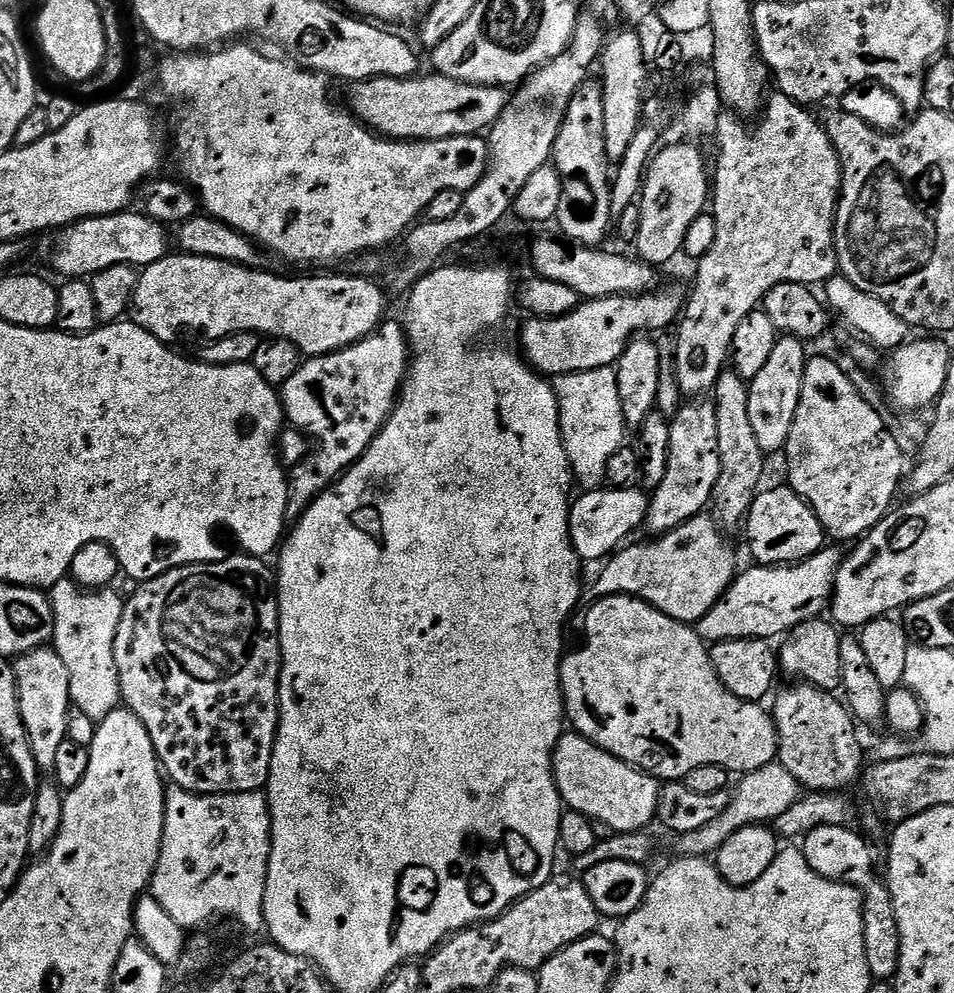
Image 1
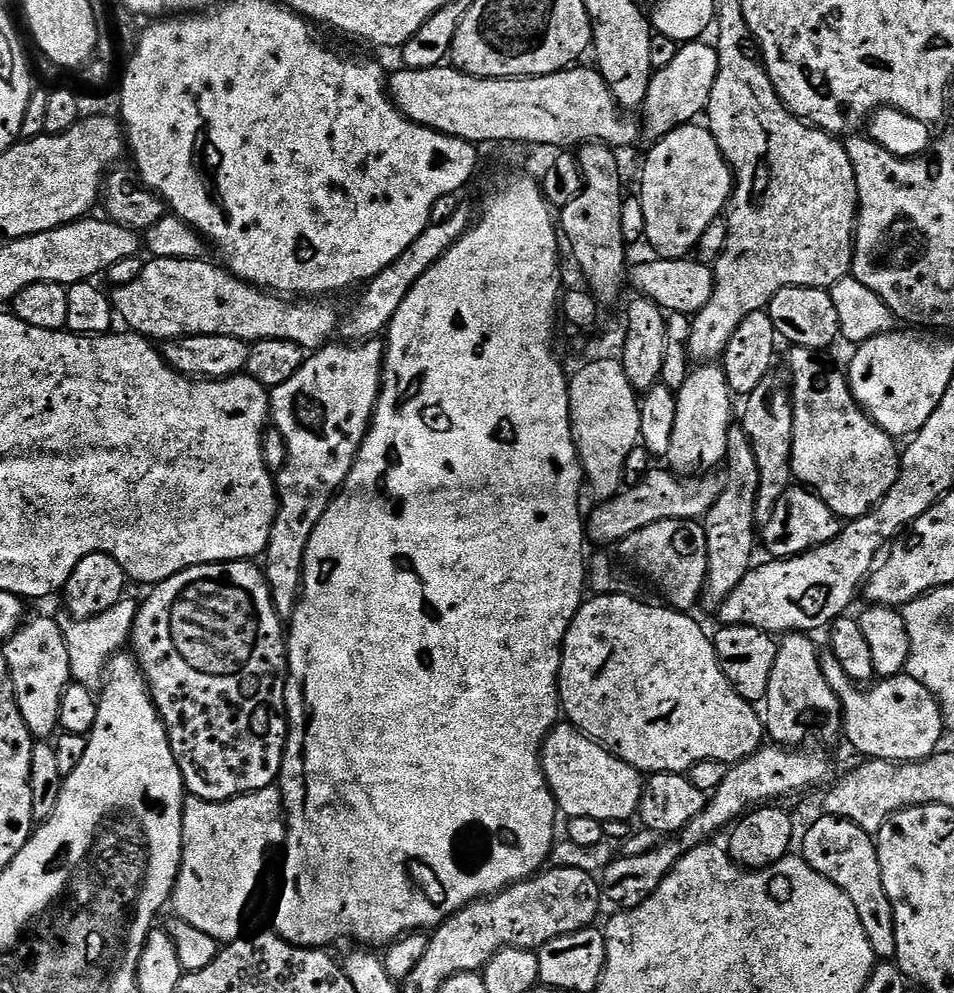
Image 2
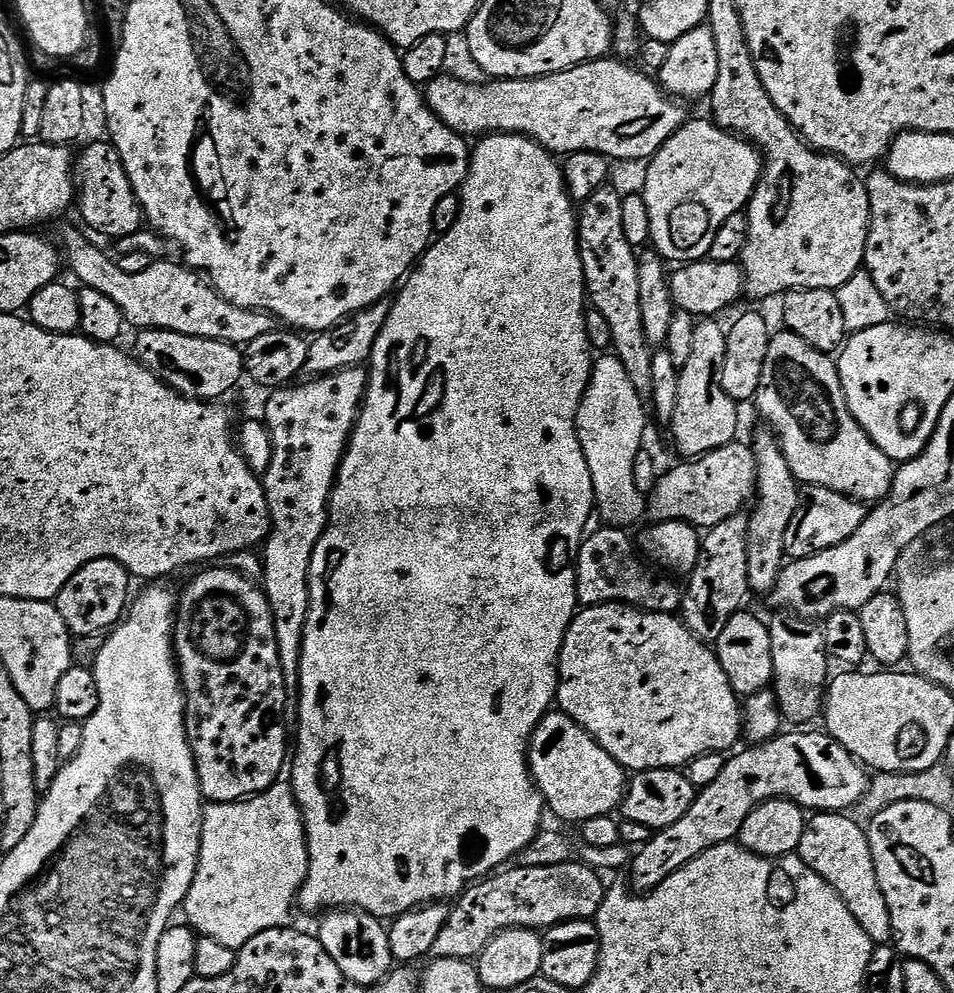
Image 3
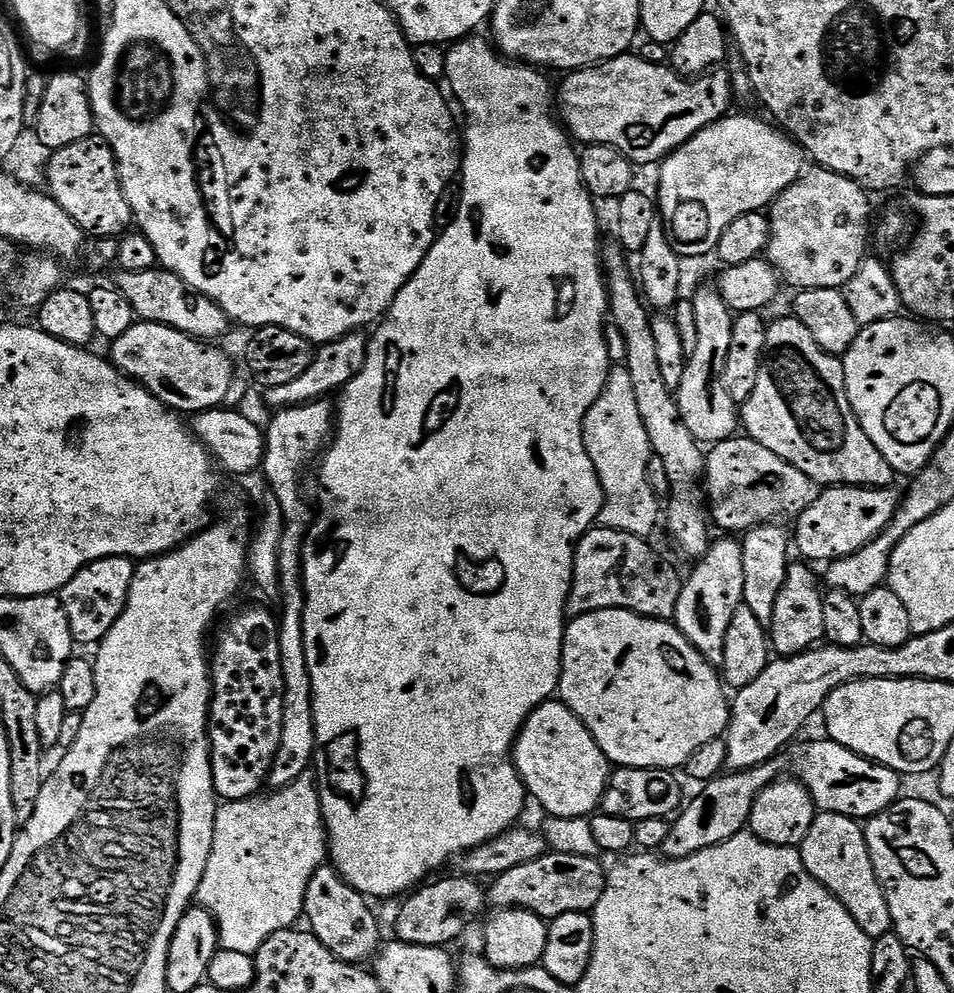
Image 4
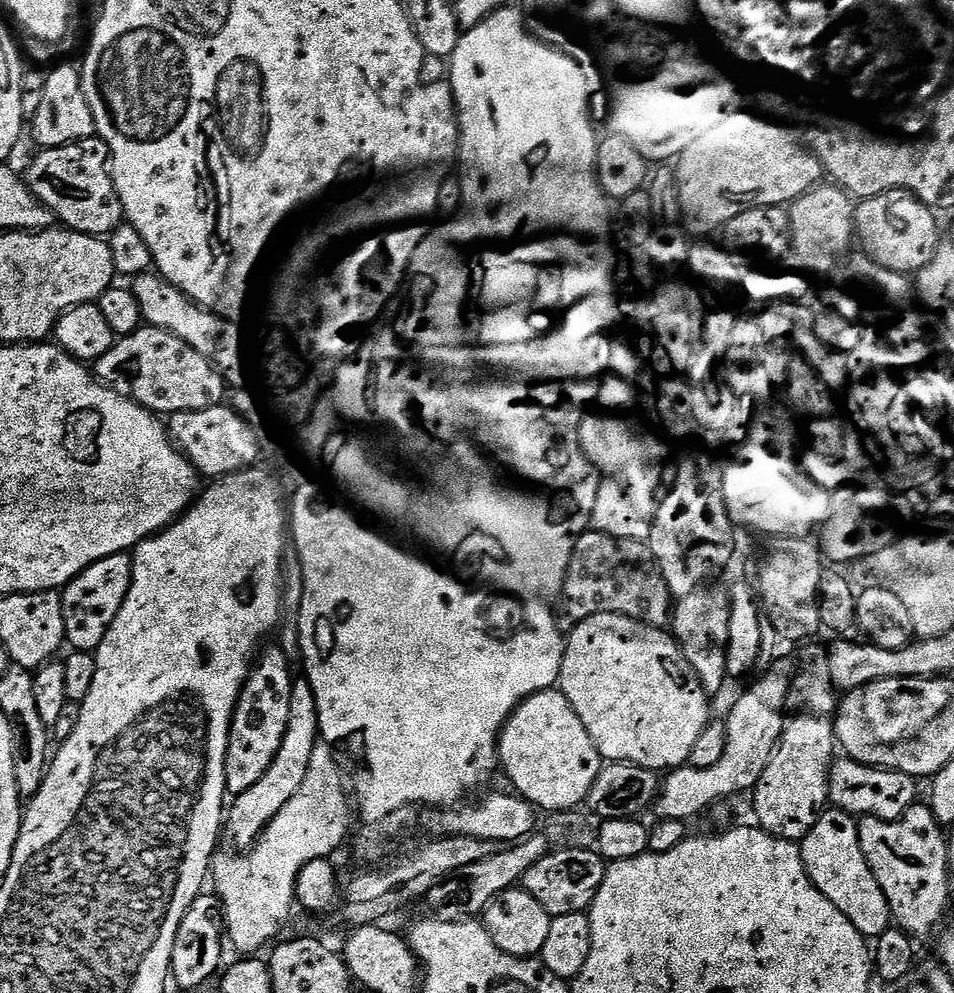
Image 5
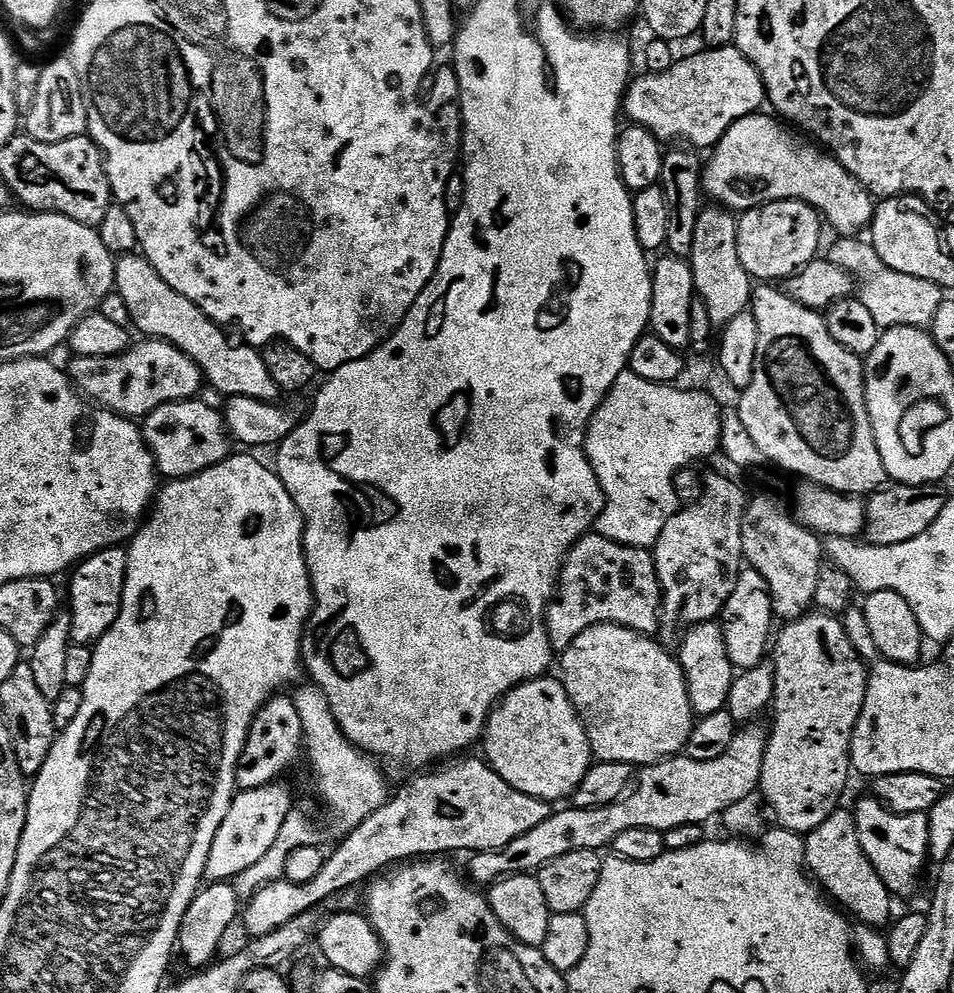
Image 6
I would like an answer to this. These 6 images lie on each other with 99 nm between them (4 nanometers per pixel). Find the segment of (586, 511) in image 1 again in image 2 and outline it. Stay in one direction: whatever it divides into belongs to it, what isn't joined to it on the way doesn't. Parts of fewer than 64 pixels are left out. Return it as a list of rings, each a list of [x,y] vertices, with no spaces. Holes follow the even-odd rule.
[[[649,471],[643,480],[638,484],[625,487],[616,493],[611,500],[605,500],[597,503],[596,509],[589,515],[586,520],[586,536],[589,541],[592,540],[596,546],[608,546],[604,544],[619,545],[621,540],[625,540],[630,534],[641,532],[646,526],[650,526],[654,522],[662,522],[663,520],[695,520],[703,521],[704,515],[708,513],[710,508],[714,506],[714,502],[718,502],[718,494],[720,493],[722,484],[719,479],[715,480],[715,475],[705,474],[699,478],[681,479],[681,477],[673,474],[671,471],[664,472]]]

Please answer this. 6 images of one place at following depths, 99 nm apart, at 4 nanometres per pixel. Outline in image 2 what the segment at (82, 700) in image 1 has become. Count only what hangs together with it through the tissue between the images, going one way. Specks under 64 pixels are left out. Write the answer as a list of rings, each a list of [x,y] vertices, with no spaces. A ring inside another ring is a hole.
[[[125,598],[115,604],[105,614],[94,619],[75,620],[68,613],[57,615],[56,621],[66,639],[67,654],[70,657],[72,680],[84,688],[99,689],[104,682],[104,675],[113,656],[117,655],[131,639],[134,618],[137,616],[139,601]]]

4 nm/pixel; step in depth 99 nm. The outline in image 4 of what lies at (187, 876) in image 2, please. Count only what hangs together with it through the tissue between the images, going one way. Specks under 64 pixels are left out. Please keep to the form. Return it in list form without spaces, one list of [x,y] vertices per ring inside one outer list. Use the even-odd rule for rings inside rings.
[[[305,774],[302,778],[290,782],[290,786],[269,791],[267,794],[269,796],[260,794],[247,800],[230,800],[217,807],[216,821],[214,822],[214,846],[210,846],[210,858],[206,862],[206,874],[202,874],[202,882],[198,886],[195,898],[195,903],[199,907],[205,908],[216,919],[216,930],[220,933],[220,948],[238,950],[238,954],[246,954],[247,956],[256,953],[262,946],[262,942],[266,942],[266,938],[270,938],[270,934],[278,934],[282,930],[293,927],[297,923],[295,920],[299,921],[303,917],[306,886],[310,886],[310,878],[314,878],[316,871],[325,867],[326,861],[329,859],[328,831],[324,829],[315,775]]]

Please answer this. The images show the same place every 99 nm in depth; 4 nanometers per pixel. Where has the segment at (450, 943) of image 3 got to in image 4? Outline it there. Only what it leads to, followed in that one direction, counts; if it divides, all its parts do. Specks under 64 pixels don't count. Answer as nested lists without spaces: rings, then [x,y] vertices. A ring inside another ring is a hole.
[[[549,851],[547,855],[525,865],[515,866],[487,885],[486,900],[493,909],[525,908],[551,922],[562,914],[591,913],[606,890],[606,868],[594,857],[578,857]]]

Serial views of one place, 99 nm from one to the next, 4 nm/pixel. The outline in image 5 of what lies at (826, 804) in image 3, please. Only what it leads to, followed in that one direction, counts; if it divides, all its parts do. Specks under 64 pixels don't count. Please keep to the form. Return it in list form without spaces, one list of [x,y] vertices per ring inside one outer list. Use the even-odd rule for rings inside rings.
[[[836,758],[832,761],[832,772],[828,776],[828,799],[839,811],[851,812],[857,818],[876,816],[879,820],[899,820],[906,810],[917,803],[916,784],[917,777],[895,772],[892,768],[872,768],[851,758]]]

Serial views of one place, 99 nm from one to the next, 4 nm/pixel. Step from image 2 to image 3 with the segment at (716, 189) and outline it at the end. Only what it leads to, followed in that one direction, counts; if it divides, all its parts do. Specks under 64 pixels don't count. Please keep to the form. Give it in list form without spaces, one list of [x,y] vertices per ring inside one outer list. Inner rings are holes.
[[[689,119],[675,134],[652,155],[649,174],[642,193],[646,210],[650,210],[650,241],[665,261],[673,260],[676,266],[685,266],[711,257],[714,238],[722,230],[722,222],[734,214],[744,212],[760,181],[762,157],[754,144],[724,131],[711,119]]]

